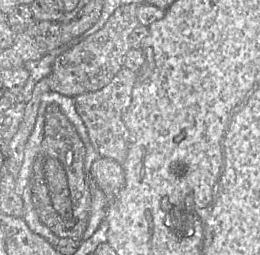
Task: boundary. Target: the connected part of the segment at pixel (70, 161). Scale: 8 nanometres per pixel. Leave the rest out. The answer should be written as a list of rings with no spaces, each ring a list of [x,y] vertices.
[[[49,104],[43,139],[33,160],[28,185],[39,220],[59,238],[80,239],[88,225],[91,194],[84,171],[85,154],[85,146],[72,123],[57,104]]]

